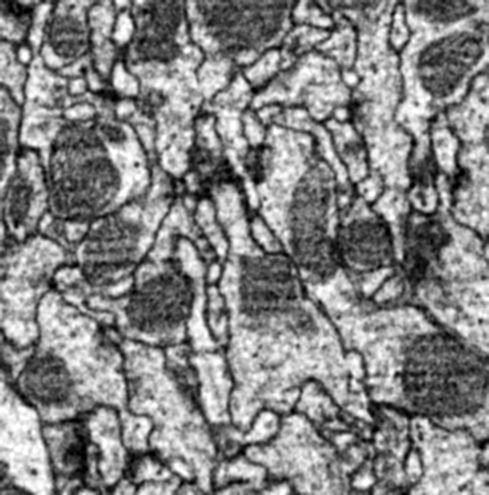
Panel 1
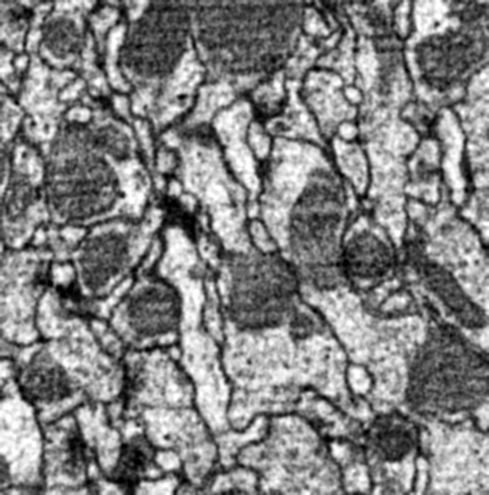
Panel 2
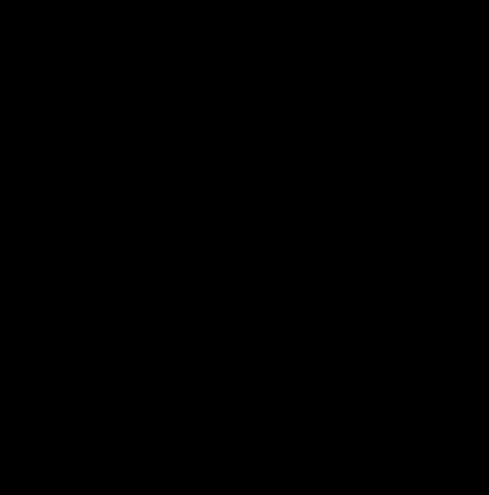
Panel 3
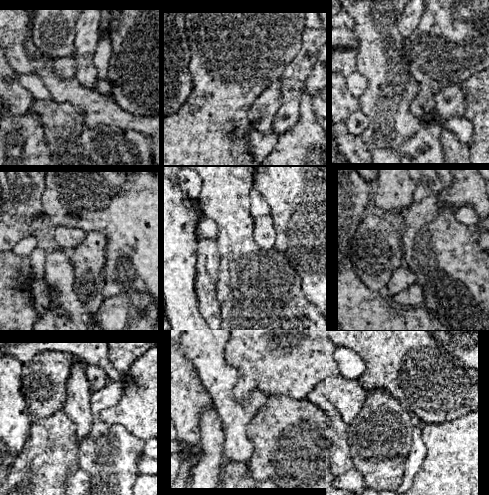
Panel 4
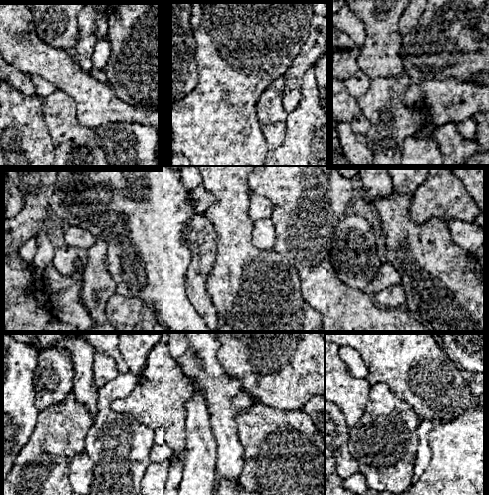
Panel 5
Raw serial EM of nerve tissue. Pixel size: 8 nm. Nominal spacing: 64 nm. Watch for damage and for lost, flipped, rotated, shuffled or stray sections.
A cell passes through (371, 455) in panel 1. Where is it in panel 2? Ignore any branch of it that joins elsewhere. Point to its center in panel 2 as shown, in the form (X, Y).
(357, 481)

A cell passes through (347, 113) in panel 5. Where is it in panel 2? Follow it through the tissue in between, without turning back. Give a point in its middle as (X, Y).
(323, 91)

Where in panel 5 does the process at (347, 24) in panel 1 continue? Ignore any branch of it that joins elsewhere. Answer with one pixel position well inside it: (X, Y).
(338, 59)

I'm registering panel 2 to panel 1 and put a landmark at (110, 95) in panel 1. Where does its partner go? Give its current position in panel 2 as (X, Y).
(107, 98)

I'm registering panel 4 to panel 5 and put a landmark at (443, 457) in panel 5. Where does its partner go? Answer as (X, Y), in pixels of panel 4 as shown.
(439, 453)

